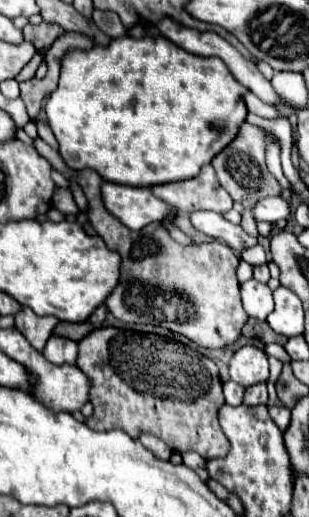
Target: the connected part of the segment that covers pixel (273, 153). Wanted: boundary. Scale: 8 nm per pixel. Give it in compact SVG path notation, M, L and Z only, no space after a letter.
M274 142L274 144L270 144L270 146L268 146L266 162L268 162L268 170L270 170L270 172L280 180L282 188L286 190L290 184L288 184L288 180L286 180L284 172L282 172L282 166L280 166L280 146L278 146L278 142Z

